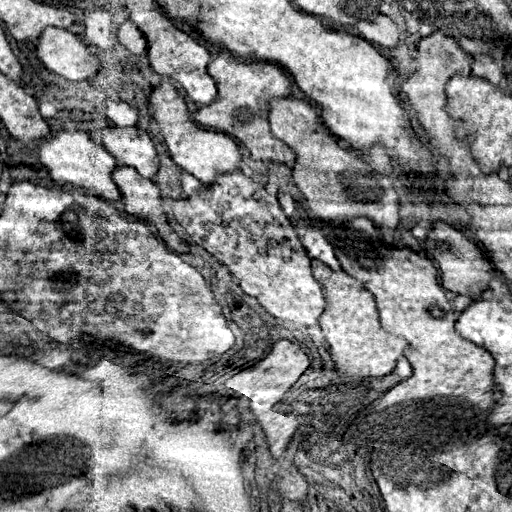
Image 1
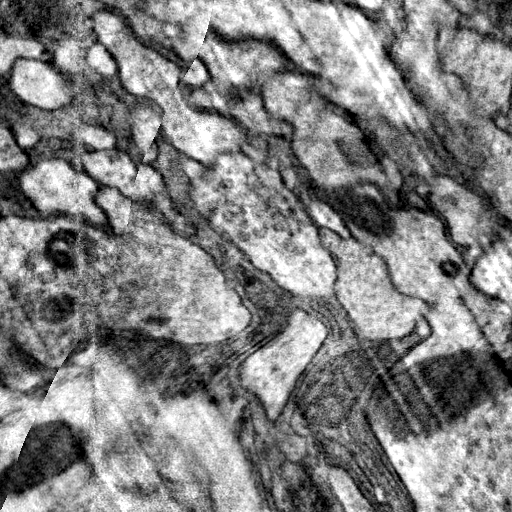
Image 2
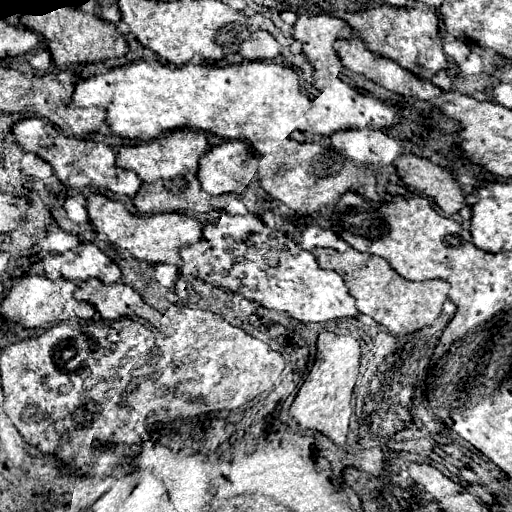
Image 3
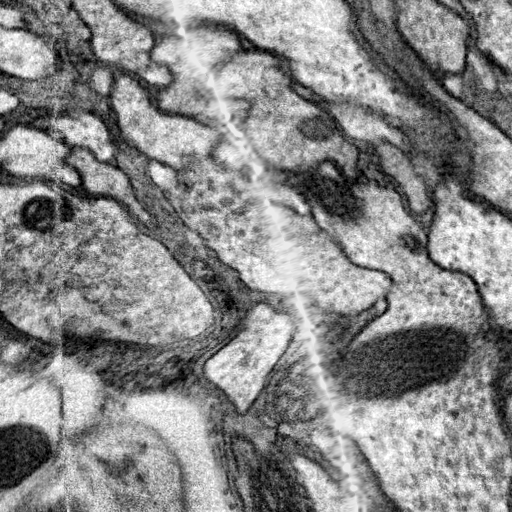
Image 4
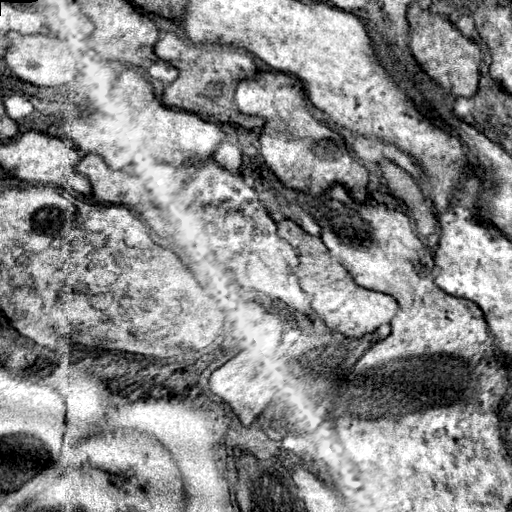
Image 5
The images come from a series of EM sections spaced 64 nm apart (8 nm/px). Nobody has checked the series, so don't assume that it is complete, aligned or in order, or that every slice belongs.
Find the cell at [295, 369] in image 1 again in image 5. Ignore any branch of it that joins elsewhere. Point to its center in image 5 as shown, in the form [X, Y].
[248, 381]

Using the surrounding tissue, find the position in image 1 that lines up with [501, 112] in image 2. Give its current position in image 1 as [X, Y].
[505, 162]

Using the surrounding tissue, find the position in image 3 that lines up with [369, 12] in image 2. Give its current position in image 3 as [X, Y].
[264, 60]

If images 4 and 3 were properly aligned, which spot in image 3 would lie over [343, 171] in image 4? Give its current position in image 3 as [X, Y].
[368, 198]

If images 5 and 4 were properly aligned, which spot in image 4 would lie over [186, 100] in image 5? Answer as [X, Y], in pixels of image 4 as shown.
[183, 105]

